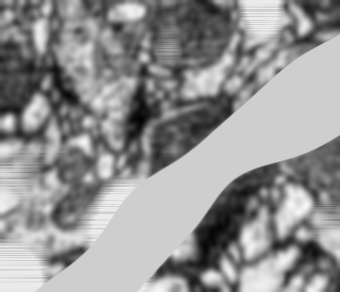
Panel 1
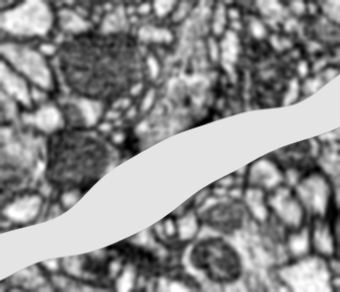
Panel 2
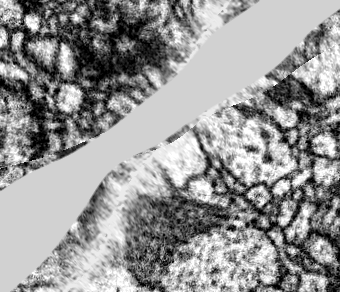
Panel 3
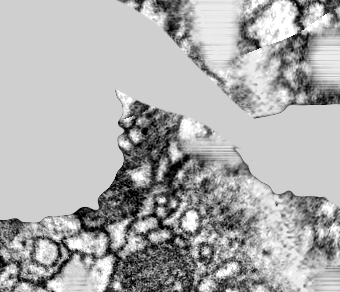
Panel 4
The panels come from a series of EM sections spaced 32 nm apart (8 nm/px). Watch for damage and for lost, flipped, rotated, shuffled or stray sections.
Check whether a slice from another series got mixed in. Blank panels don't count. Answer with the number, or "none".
3

